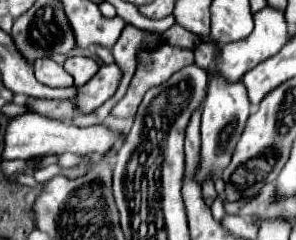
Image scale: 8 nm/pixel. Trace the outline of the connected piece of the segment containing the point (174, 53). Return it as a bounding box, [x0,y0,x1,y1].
[111,43,193,117]

